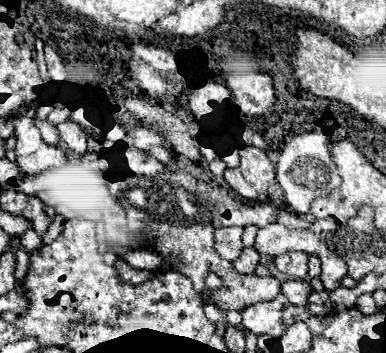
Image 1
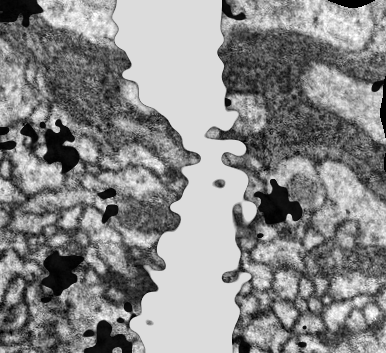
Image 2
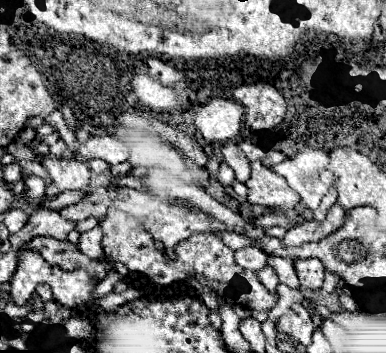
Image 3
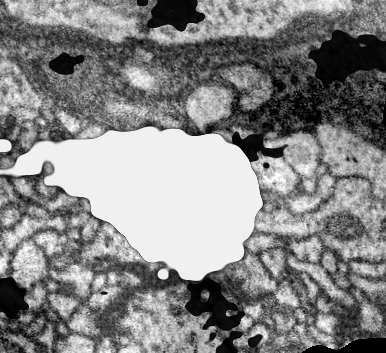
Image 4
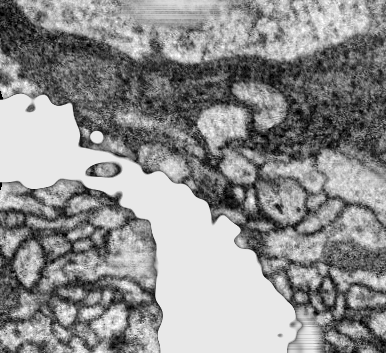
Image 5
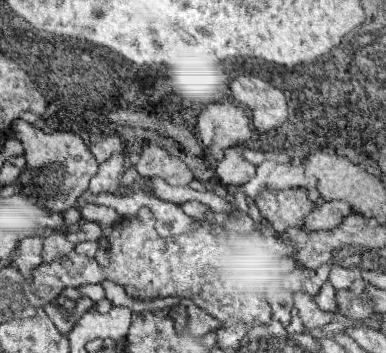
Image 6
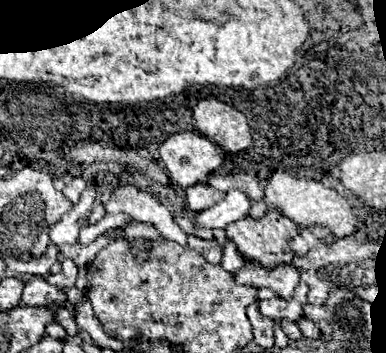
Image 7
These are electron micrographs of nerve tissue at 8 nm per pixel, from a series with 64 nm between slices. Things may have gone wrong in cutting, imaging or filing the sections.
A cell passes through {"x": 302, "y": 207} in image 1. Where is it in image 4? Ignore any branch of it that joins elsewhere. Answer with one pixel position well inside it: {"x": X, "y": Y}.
{"x": 301, "y": 150}

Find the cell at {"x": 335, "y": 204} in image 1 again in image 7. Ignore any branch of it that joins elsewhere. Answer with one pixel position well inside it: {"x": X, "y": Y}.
{"x": 307, "y": 201}

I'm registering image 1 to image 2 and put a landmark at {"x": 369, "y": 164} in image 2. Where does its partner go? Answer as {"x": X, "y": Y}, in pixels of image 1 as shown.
{"x": 377, "y": 145}

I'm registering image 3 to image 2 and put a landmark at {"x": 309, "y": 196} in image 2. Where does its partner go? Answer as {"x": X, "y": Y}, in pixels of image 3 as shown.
{"x": 328, "y": 185}

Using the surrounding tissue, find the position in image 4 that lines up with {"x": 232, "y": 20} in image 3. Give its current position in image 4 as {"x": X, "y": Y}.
{"x": 213, "y": 2}

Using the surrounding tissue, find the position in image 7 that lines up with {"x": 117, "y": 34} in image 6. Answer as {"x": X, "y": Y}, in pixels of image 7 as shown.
{"x": 75, "y": 72}

